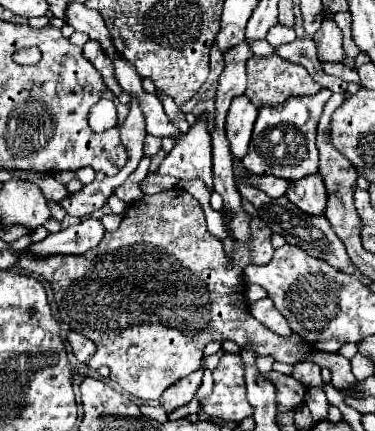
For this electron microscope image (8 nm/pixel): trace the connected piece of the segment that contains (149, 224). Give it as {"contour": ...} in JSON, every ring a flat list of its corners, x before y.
{"contour":[[172,187,152,197,142,197,132,201,122,215,122,223,116,231,104,233,102,241,78,255,48,255,34,257,28,251,20,253,16,263,18,269,40,275,54,289,54,301,60,311,60,319,70,325,72,331,78,331,96,343,96,353,86,361,90,369,98,369,106,365,110,369,110,379,122,387,122,391,142,399,154,401,160,399,164,389,168,389,178,379,190,375,192,371,202,367,202,349,210,341,234,341,244,349,250,345,258,355,272,355,276,361,294,365,296,361,312,361,320,367,328,367,332,371,332,385,342,391,356,383,350,361,340,353,324,353,312,349,302,337,290,335,280,337,260,325,250,315,250,305,246,301,246,283,244,283,244,267,246,265,266,265,272,259,274,247,270,243,270,227,260,219,252,217,250,221,252,239,248,245,234,243,236,251,230,257,224,251,224,243,214,237,206,229,206,219,200,209,200,203,184,189]]}

